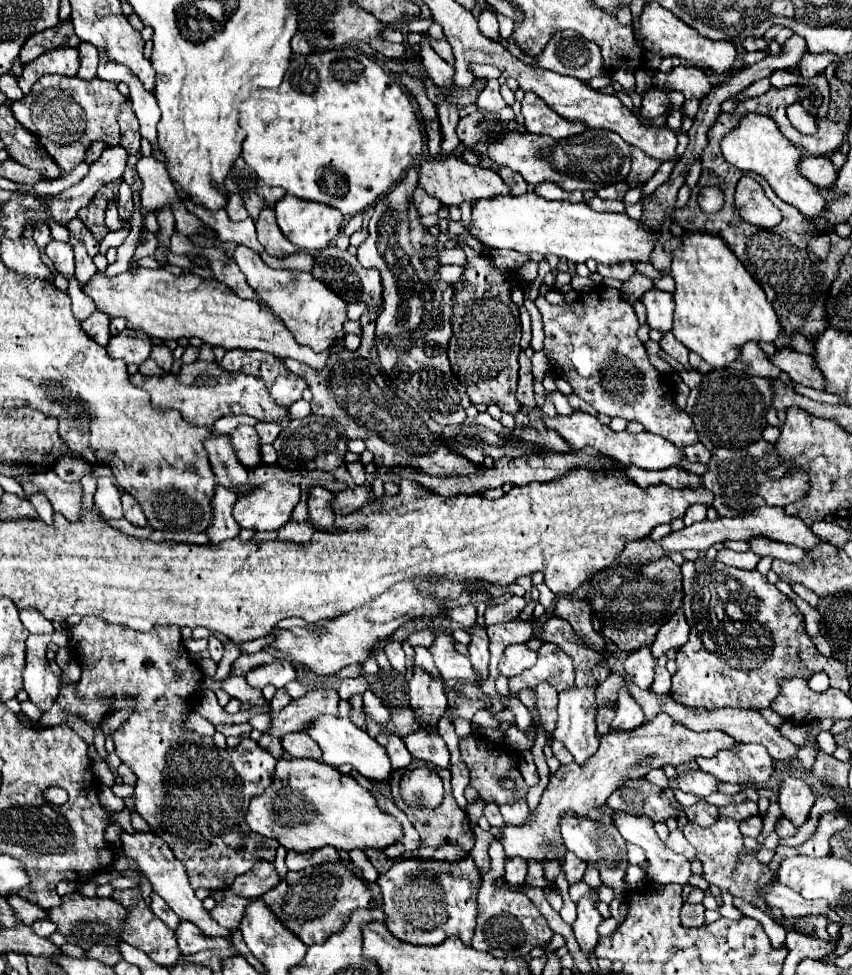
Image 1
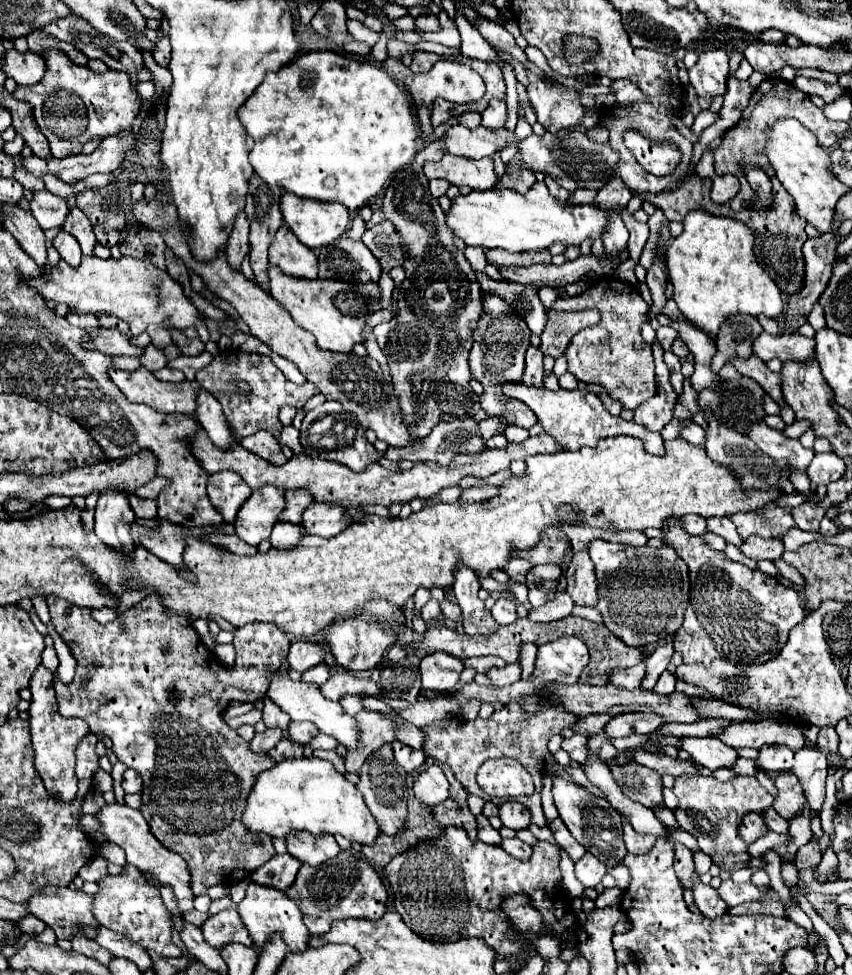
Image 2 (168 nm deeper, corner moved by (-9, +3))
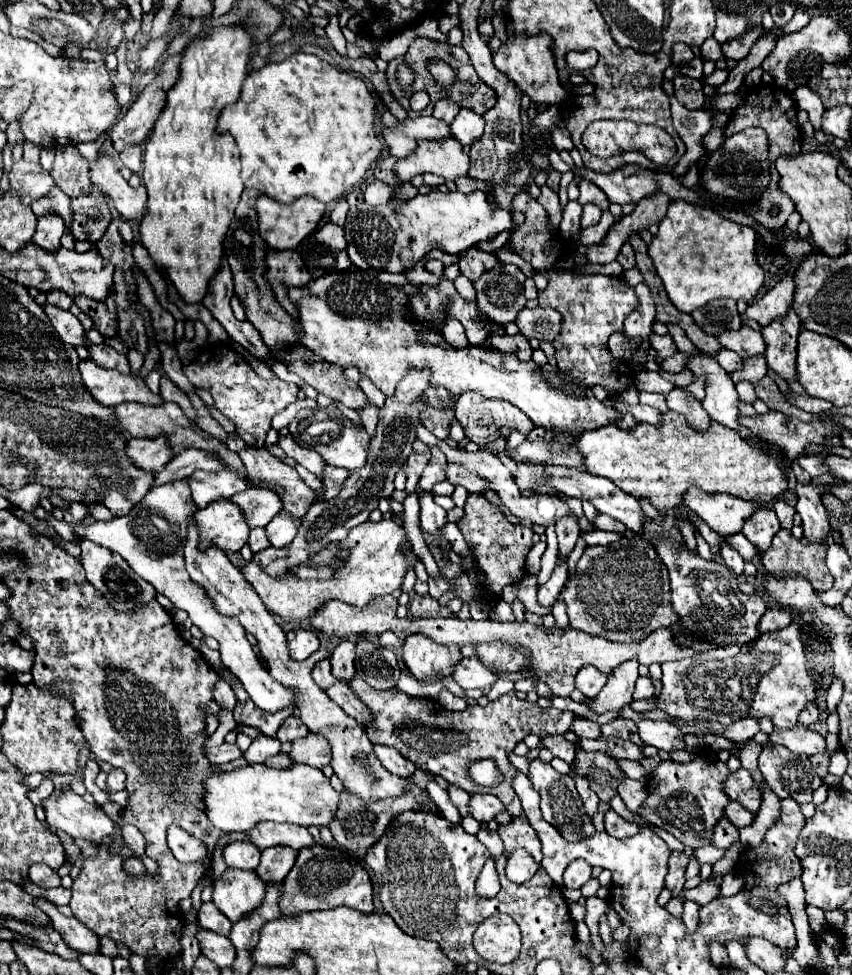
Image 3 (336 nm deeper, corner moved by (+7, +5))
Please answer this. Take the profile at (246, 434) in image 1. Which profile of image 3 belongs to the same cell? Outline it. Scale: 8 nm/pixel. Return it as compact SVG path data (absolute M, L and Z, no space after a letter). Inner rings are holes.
M246 446L242 452L238 452L240 460L246 466L248 476L254 480L254 484L266 482L280 492L280 498L284 502L284 510L296 516L304 516L310 504L314 502L314 490L304 484L304 480L298 476L298 472L272 456L266 448L252 448Z

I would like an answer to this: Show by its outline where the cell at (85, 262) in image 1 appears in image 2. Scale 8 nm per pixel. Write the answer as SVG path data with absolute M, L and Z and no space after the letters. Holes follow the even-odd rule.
M74 206L68 212L68 216L66 216L64 224L62 224L62 230L72 234L80 242L82 254L92 254L94 244L96 244L96 238L94 238L94 232L92 232L92 224L90 224L88 216L78 206Z

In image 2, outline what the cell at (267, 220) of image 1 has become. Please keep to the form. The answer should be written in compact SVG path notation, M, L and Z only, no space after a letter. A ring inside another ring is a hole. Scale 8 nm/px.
M286 226L276 232L268 260L272 266L278 266L288 276L308 280L318 278L318 258L302 242L296 242L296 236Z

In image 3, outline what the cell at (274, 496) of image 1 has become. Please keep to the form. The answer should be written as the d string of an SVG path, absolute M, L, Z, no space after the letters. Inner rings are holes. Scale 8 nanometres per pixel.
M216 500L206 508L198 510L196 522L200 526L200 546L216 544L222 550L238 552L248 542L248 524L244 512L230 500Z

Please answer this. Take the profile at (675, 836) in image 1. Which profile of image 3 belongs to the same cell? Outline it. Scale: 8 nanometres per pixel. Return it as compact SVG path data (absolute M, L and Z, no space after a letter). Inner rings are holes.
M626 778L618 788L620 788L620 790L618 790L620 798L626 802L626 806L628 806L632 812L638 812L640 806L644 804L644 800L648 798L648 792L646 792L644 784L638 782L638 780Z

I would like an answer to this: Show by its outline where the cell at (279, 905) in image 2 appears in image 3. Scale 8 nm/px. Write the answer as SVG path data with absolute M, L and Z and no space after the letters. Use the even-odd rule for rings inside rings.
M228 868L220 878L214 880L212 902L216 908L234 924L260 908L266 896L266 884L252 870Z

